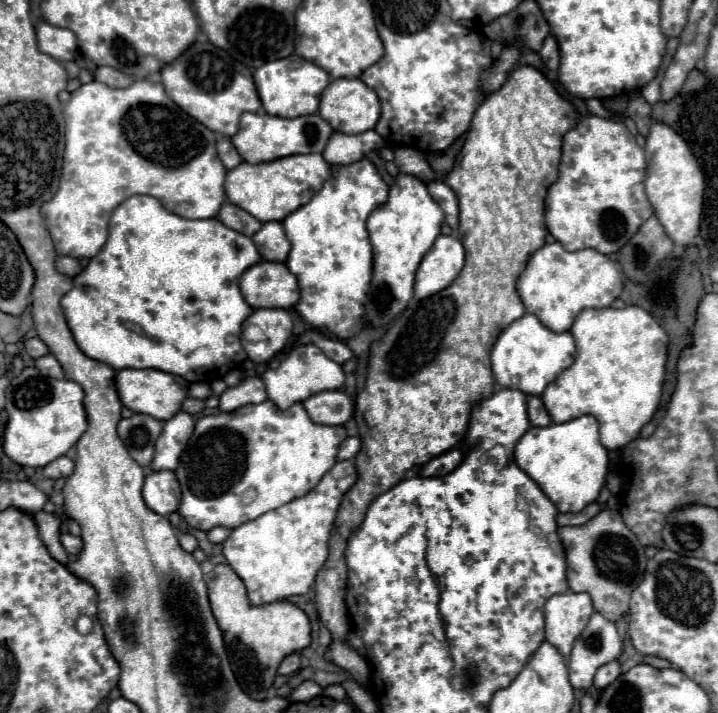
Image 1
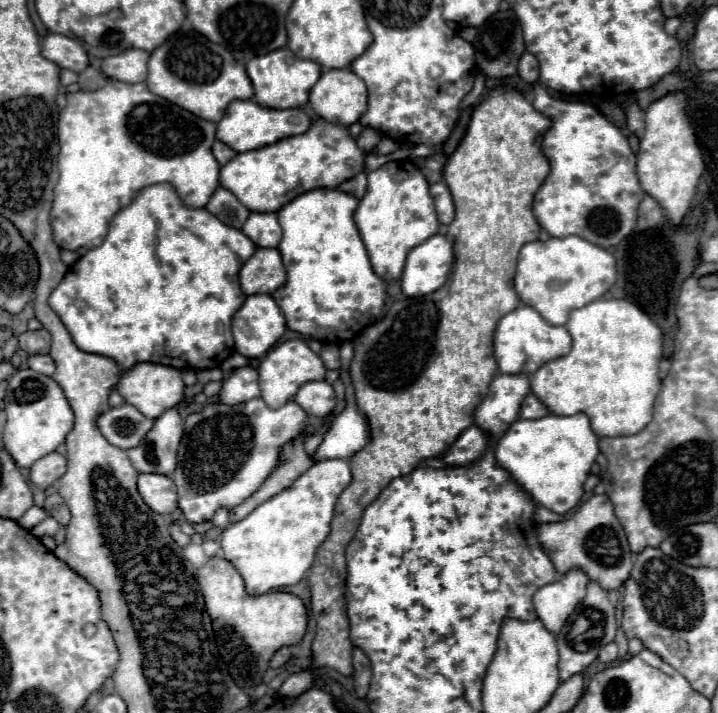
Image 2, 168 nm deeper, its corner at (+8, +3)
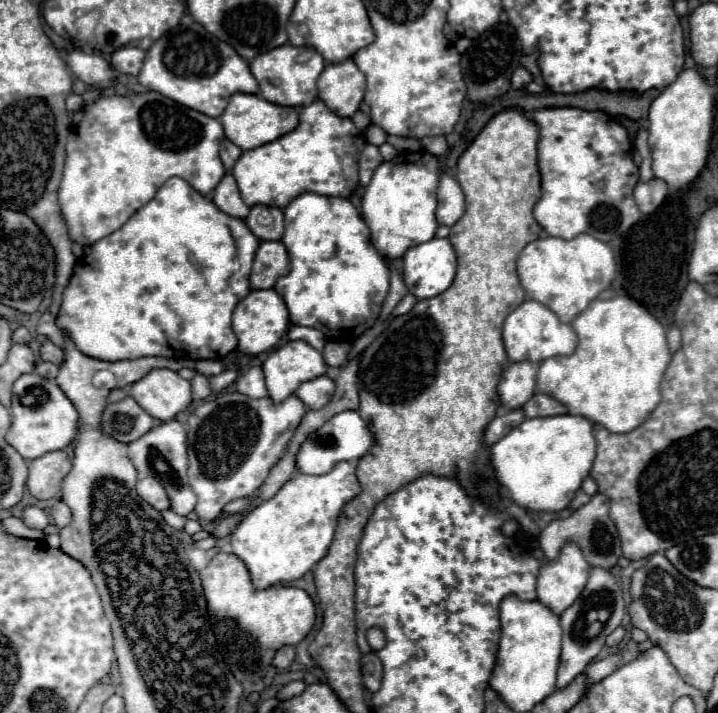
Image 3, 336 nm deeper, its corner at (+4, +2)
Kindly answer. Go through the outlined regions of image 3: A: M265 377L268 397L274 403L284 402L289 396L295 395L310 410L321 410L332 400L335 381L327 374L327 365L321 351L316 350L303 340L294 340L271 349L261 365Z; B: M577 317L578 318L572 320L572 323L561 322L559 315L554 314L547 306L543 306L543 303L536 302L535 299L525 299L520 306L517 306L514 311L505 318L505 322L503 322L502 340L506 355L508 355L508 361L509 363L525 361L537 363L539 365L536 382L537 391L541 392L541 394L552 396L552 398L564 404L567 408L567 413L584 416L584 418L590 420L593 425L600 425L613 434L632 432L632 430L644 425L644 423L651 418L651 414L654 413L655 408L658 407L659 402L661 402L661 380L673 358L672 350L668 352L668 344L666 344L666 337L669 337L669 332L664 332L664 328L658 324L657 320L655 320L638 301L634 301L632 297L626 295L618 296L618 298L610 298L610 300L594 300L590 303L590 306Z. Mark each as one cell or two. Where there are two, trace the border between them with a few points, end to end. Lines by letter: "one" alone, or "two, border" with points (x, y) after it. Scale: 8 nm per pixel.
A: two, border (325, 375), (318, 375), (302, 382), (295, 389), (295, 394)
B: two, border (571, 323), (571, 328), (578, 340), (573, 351), (569, 354), (544, 358), (538, 364)

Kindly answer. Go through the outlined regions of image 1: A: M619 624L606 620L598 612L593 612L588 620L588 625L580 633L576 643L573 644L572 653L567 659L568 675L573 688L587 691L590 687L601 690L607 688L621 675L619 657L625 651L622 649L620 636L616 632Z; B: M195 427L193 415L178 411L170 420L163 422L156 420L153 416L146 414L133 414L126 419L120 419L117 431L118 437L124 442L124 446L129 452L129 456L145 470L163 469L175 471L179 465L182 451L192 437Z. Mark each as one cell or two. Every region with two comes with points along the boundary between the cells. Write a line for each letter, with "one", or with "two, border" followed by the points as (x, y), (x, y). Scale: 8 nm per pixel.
A: two, border (618, 661), (614, 660), (604, 663), (593, 676), (593, 686)
B: two, border (162, 422), (161, 432), (154, 442), (154, 454), (148, 466), (149, 469)

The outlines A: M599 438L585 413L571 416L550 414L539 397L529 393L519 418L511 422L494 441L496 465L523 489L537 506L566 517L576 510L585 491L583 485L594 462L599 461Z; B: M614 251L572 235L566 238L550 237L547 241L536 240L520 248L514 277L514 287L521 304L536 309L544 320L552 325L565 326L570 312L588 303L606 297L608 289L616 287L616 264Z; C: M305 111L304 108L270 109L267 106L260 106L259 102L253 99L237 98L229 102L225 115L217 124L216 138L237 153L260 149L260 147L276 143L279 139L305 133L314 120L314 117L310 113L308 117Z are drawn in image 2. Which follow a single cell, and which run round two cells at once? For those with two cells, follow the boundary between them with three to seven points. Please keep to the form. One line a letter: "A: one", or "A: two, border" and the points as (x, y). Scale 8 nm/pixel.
A: two, border (549, 414), (529, 419), (519, 418)
B: one
C: one

